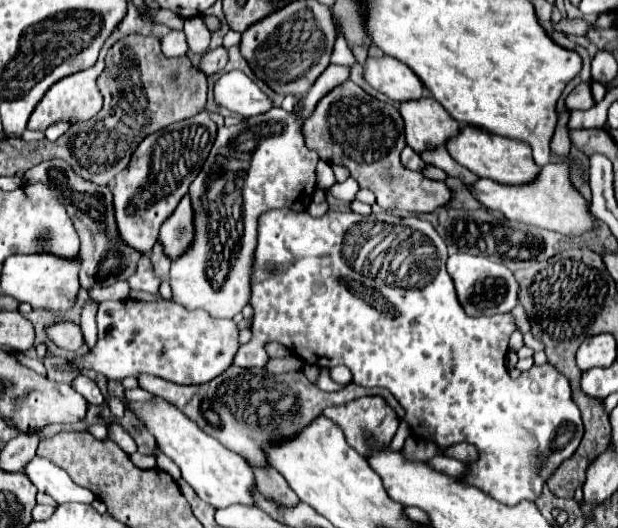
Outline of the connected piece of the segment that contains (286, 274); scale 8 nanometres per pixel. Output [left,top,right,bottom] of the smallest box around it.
[234,210,584,506]

